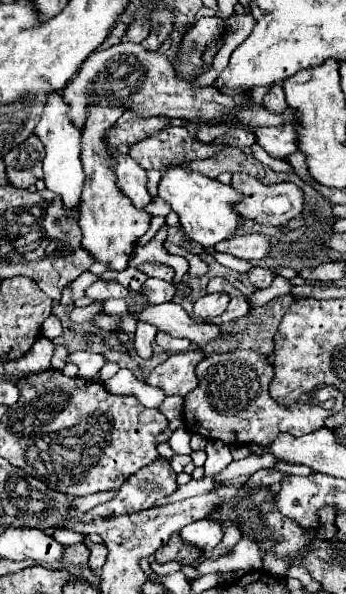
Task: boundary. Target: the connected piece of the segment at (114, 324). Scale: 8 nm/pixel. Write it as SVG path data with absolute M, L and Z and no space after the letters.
M105 310L97 312L97 314L91 318L91 324L97 326L99 330L103 330L103 332L117 332L117 330L119 330L119 322L121 322L119 316L111 316L111 314L107 314Z

